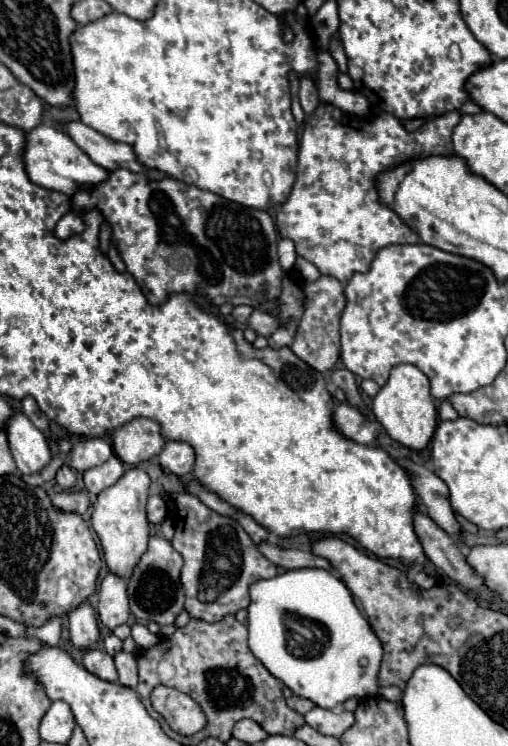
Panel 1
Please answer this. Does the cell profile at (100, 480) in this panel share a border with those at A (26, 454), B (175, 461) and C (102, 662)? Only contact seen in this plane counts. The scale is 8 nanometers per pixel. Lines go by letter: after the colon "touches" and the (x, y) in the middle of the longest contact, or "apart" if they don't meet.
A: apart
B: apart
C: apart

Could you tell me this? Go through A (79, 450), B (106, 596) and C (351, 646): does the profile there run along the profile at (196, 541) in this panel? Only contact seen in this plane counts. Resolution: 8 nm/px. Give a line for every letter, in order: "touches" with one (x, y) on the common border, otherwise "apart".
A: apart
B: apart
C: touches (254, 583)

